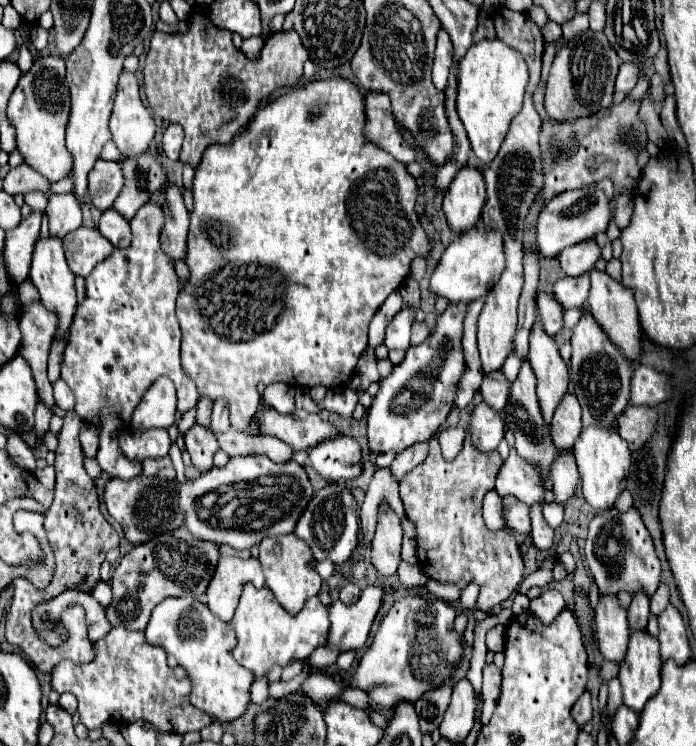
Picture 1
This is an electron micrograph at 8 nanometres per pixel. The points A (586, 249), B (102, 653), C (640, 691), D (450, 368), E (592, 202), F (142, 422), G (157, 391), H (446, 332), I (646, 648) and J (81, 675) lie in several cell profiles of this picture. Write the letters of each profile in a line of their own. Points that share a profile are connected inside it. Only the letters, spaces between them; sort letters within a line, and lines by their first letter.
A
B J
C I
D H
E
F G

